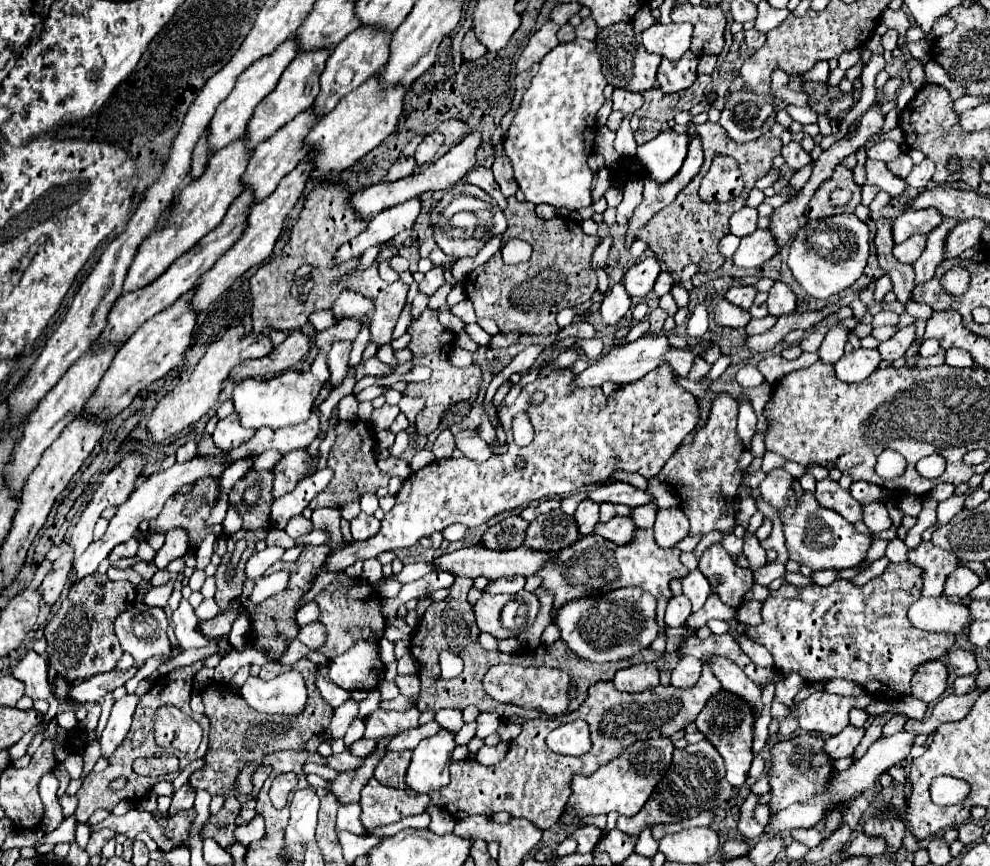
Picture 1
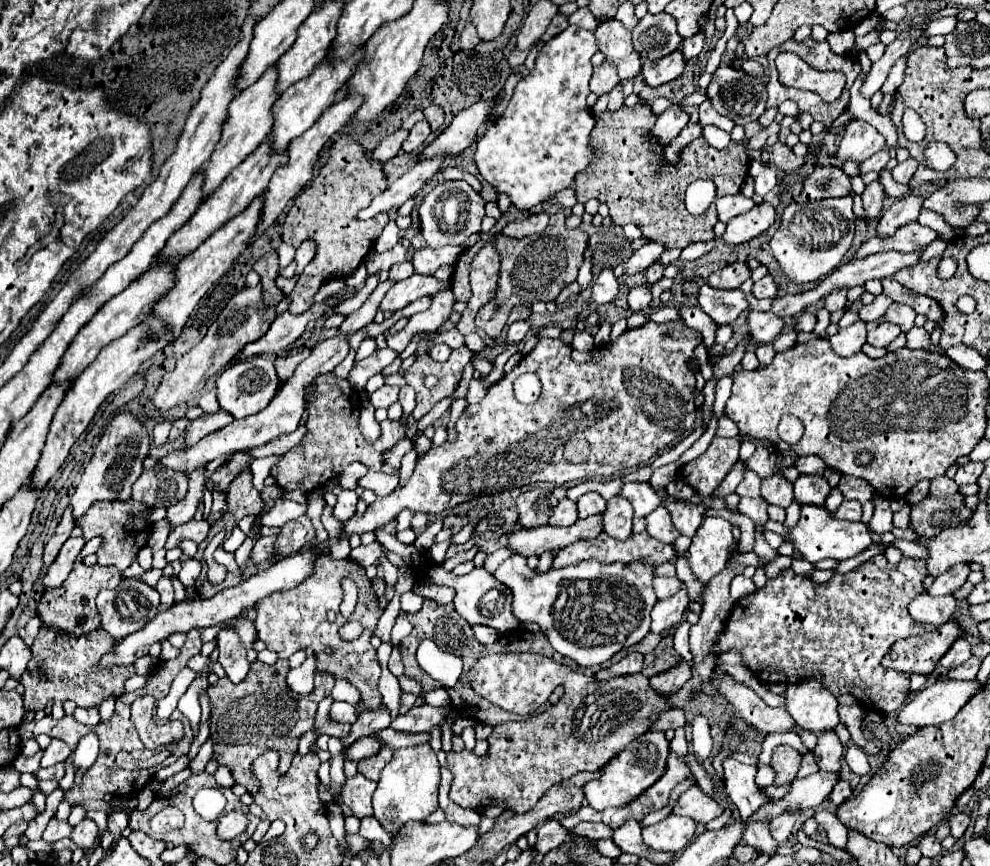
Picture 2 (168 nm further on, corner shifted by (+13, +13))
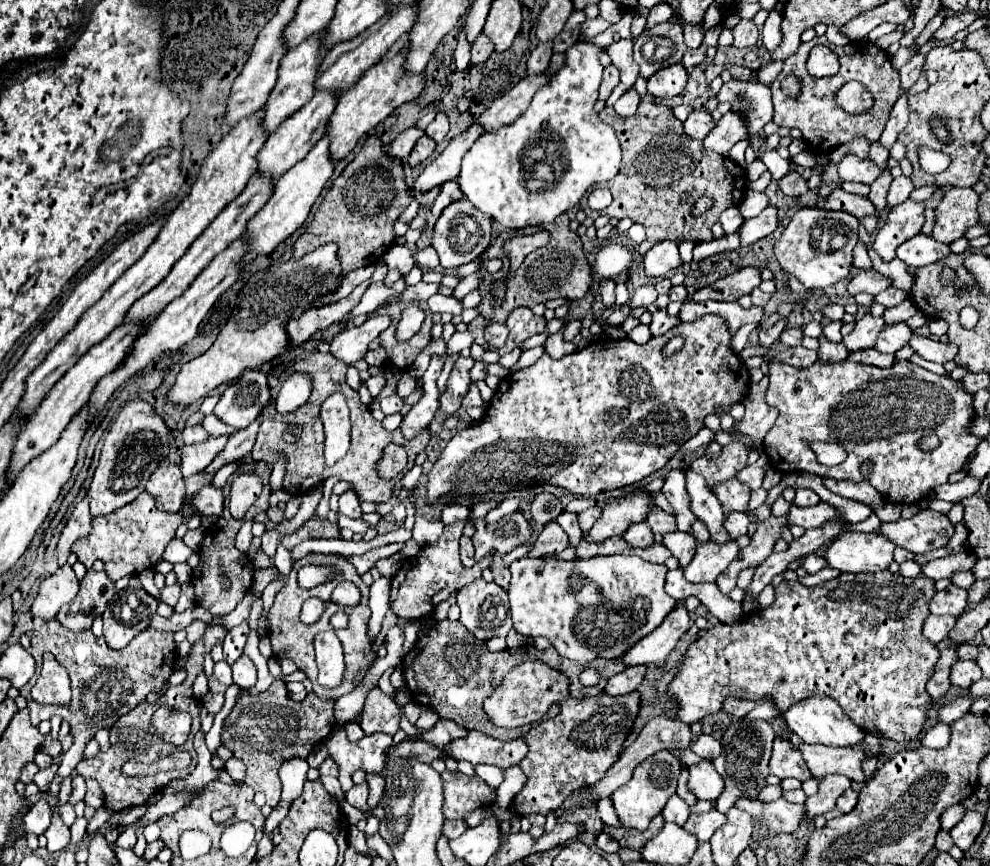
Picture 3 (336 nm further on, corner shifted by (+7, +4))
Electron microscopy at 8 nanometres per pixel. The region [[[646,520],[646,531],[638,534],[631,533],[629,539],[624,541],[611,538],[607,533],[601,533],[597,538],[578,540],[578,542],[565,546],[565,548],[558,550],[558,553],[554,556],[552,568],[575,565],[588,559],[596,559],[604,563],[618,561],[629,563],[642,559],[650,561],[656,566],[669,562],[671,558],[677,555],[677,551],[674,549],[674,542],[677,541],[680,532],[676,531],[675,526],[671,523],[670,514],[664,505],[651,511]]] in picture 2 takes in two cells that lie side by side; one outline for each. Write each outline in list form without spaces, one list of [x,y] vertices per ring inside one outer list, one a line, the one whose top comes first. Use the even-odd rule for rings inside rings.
[[[664,505],[651,511],[651,514],[646,517],[646,520],[646,532],[657,538],[657,540],[661,540],[661,542],[674,545],[680,532],[676,531],[675,526],[671,523],[670,514]]]
[[[643,531],[641,533],[631,533],[629,539],[621,541],[616,538],[611,538],[607,533],[601,533],[597,538],[578,540],[571,545],[565,546],[558,550],[558,553],[554,556],[552,568],[562,568],[562,566],[575,565],[578,562],[583,562],[588,559],[596,559],[600,562],[633,562],[637,559],[642,559],[654,563],[654,565],[662,565],[665,562],[669,562],[671,558],[677,555],[674,545],[670,545],[666,542],[657,540],[654,536],[651,536],[648,532]]]

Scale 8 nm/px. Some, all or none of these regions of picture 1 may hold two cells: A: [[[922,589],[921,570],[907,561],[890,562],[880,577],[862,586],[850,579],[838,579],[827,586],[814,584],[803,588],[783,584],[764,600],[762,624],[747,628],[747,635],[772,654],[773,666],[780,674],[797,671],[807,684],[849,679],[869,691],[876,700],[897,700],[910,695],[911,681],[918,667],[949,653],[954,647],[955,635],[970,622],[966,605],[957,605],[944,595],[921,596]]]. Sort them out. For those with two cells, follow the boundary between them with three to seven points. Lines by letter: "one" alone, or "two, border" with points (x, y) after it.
A: two, border (921, 596), (907, 608), (906, 617), (918, 628), (931, 631), (948, 631), (954, 636)

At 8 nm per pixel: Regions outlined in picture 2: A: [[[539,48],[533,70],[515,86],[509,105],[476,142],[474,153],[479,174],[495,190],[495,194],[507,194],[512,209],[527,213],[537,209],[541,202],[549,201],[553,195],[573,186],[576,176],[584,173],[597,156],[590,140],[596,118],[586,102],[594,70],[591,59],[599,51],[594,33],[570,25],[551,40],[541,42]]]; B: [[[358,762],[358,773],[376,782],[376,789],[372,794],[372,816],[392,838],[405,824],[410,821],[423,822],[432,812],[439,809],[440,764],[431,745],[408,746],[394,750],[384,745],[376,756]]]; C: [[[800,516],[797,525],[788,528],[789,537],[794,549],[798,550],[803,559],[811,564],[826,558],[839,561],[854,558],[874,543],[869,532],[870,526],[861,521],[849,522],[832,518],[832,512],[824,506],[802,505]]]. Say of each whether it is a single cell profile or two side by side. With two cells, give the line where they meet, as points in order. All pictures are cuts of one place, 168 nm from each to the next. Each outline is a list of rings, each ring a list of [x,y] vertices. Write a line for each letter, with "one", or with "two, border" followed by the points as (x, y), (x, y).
A: one
B: two, border (393, 750), (389, 760), (382, 768), (376, 783)
C: one

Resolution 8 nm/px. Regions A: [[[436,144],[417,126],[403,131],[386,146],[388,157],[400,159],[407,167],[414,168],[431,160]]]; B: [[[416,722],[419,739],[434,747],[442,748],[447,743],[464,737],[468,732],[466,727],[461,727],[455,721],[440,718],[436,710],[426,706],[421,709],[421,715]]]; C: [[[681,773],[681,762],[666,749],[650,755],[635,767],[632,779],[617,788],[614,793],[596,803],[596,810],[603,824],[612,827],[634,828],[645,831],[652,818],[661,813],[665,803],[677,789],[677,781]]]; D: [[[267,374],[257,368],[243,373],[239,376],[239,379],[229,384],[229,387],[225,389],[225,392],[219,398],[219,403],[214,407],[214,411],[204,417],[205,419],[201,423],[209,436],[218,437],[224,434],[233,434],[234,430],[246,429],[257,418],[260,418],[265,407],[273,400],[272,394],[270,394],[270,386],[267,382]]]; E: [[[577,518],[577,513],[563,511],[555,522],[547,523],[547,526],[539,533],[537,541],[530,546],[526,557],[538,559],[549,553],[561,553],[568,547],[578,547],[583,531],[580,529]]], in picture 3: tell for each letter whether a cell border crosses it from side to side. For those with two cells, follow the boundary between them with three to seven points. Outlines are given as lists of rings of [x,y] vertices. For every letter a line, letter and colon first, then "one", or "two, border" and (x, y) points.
A: two, border (425, 134), (414, 144), (405, 162)
B: two, border (439, 717), (429, 728), (416, 727)
C: two, border (610, 797), (614, 813), (620, 825)
D: two, border (212, 413), (223, 421), (234, 429)
E: two, border (555, 522), (567, 534), (568, 546)

